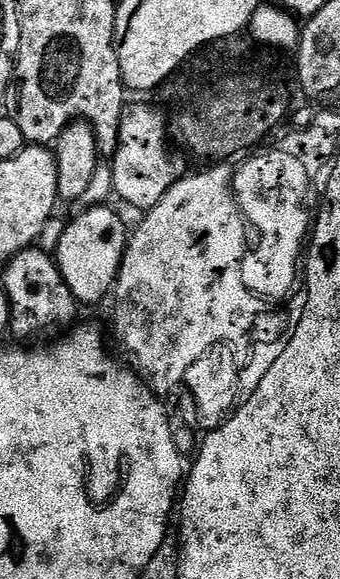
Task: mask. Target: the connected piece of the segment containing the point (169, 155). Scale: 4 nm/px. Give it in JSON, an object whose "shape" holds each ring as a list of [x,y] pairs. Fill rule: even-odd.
{"shape":[[[135,103],[124,110],[119,126],[119,147],[110,164],[116,196],[120,195],[129,206],[136,207],[139,213],[146,213],[157,205],[157,201],[161,201],[161,197],[165,197],[165,193],[178,179],[188,174],[186,162],[188,160],[178,150],[169,146],[169,123],[157,108]]]}

